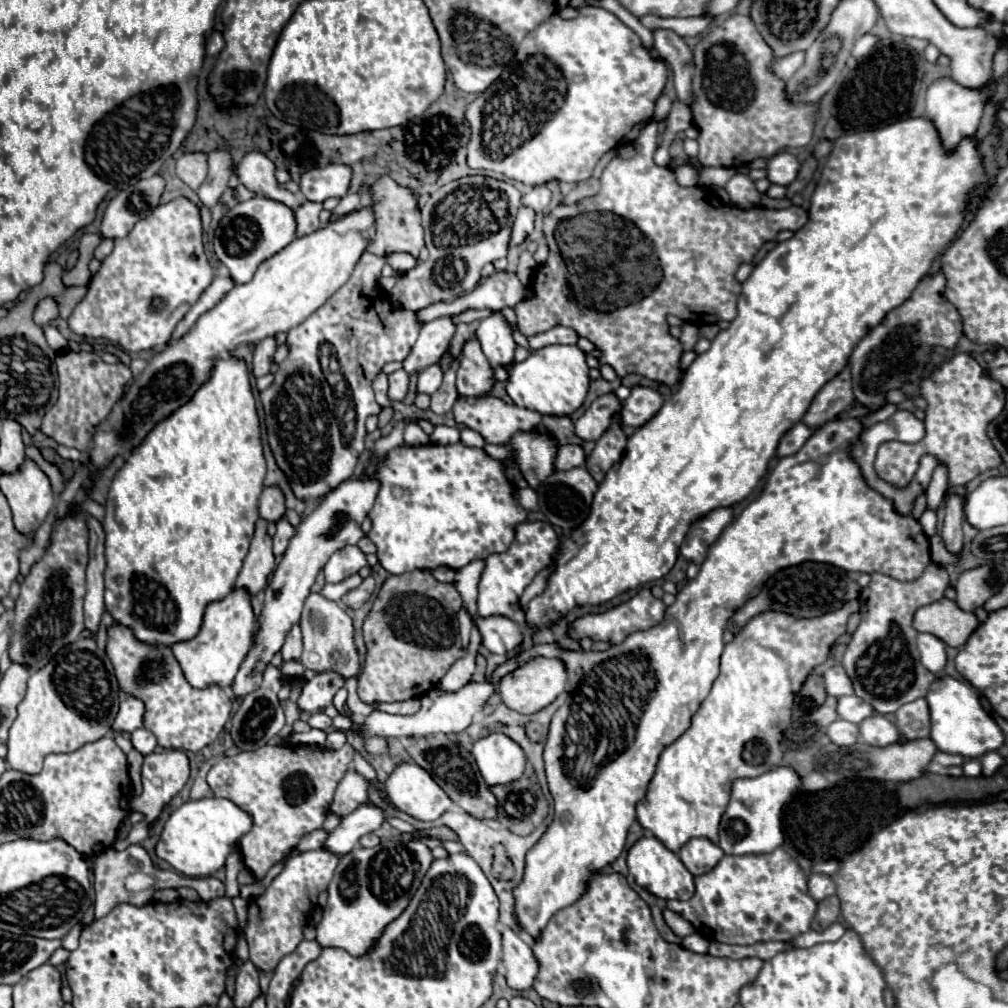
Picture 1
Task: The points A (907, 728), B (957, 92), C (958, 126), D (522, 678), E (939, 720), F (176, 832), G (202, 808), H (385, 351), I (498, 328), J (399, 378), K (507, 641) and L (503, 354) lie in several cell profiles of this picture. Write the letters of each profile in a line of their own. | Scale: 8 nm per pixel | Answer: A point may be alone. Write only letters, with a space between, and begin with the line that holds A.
A
B C
D
E
F G
H
I L
J
K

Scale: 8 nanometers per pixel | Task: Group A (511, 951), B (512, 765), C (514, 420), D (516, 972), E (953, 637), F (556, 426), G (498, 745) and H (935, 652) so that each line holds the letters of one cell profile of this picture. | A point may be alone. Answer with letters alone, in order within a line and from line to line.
A D
B G
C
E
F
H

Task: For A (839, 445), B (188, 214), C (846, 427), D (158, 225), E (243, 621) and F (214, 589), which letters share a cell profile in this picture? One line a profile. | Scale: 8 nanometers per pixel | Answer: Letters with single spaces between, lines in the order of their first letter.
A C
B D
E
F

